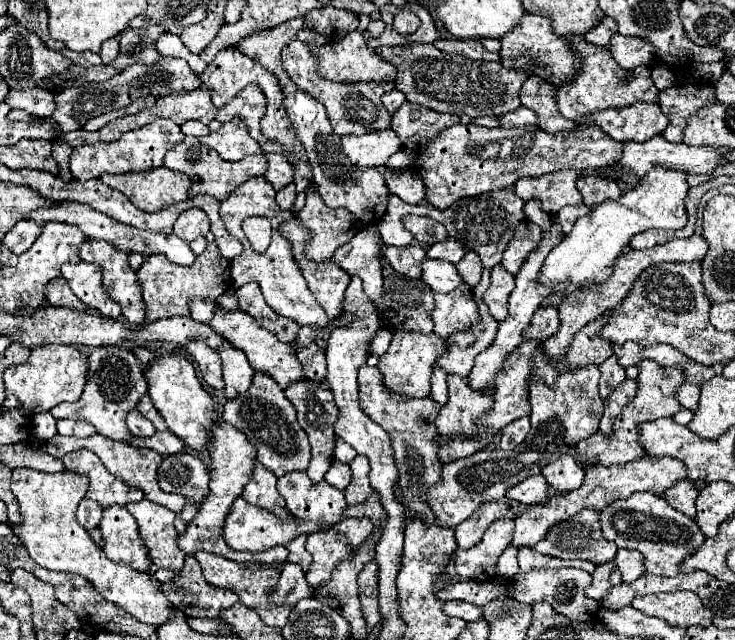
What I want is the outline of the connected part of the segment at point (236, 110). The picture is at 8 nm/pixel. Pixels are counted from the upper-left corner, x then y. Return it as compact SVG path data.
M249 84L229 104L219 108L215 118L223 124L235 116L241 116L249 128L251 138L255 138L257 142L267 142L267 138L261 134L261 124L259 124L267 110L265 106L267 106L267 98L263 90L257 84Z

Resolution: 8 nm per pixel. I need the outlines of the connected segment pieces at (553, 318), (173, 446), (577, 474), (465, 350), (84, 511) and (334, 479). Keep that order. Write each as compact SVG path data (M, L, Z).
M541 306L533 314L529 326L523 330L523 338L525 340L539 340L539 342L543 342L549 336L553 336L557 332L557 328L559 328L557 308L553 308L553 306Z
M169 430L167 432L155 432L151 438L133 438L131 442L133 446L143 446L143 448L151 448L159 454L179 454L183 450L183 440L179 440L175 434L171 434Z
M565 454L563 458L557 458L555 462L543 466L541 474L555 492L575 490L583 484L585 478L585 470L575 462L571 454Z
M475 298L477 310L479 310L479 322L471 326L471 330L463 330L461 334L451 334L447 342L447 354L439 358L439 366L445 368L447 374L459 374L459 376L469 376L473 368L473 360L479 352L491 346L495 332L497 332L497 320L491 318L487 304L481 298Z
M89 498L81 500L77 508L77 520L85 530L97 528L101 522L101 516L103 516L103 508L95 500L89 500Z
M333 462L331 468L327 470L327 478L325 478L331 486L339 488L339 490L345 490L345 486L351 482L351 472L349 472L349 466L343 464L343 462Z

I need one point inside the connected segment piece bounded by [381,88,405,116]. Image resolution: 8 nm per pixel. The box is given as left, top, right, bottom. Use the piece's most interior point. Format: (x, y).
(392, 100)

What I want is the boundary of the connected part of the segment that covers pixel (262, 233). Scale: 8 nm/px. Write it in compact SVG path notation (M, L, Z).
M249 217L243 223L244 231L253 233L252 248L255 252L265 252L271 240L271 226L267 222L267 218L263 217Z

